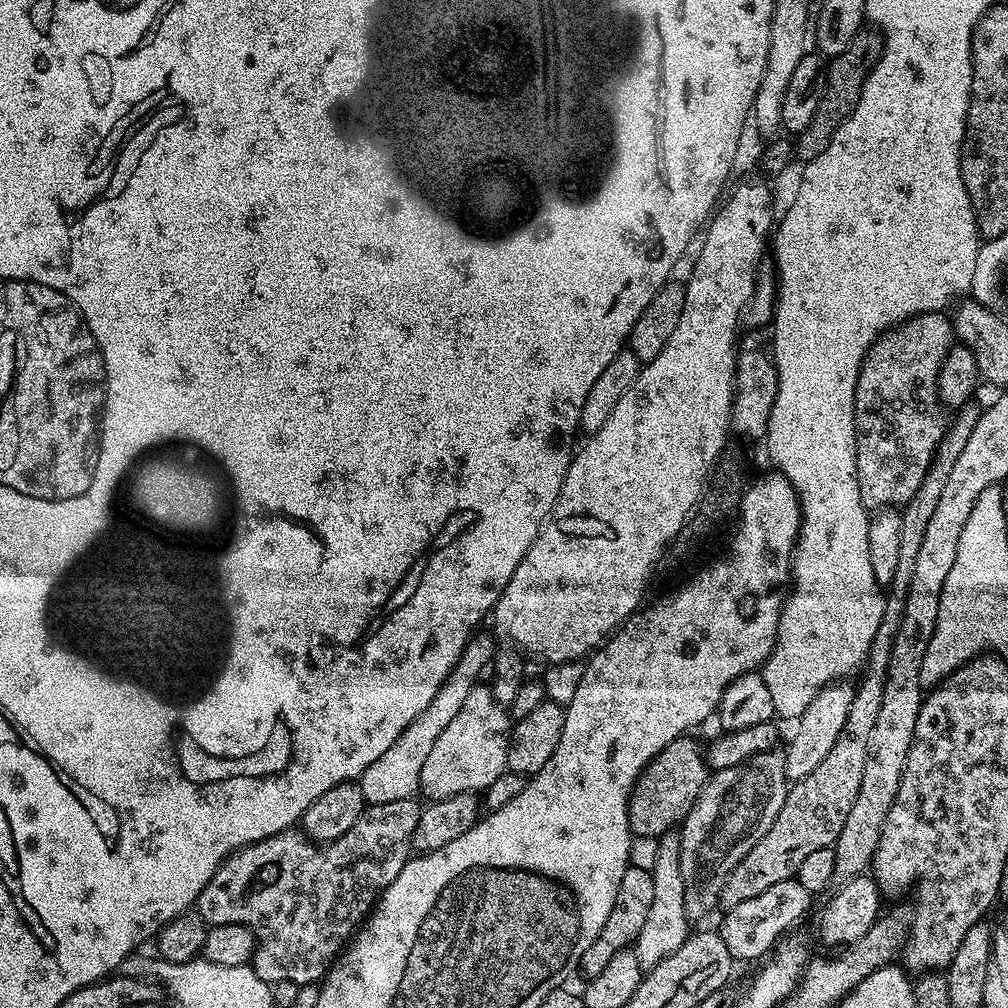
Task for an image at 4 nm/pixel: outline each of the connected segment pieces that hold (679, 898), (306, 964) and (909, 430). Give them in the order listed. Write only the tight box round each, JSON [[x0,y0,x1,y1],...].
[[634,834,690,969],[195,799,422,986],[854,312,954,510]]

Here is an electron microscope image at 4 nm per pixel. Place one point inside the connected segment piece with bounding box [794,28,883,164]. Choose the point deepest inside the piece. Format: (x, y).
(845, 74)

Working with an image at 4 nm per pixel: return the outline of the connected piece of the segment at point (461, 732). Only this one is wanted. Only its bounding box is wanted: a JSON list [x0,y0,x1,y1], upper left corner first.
[420,686,510,801]

